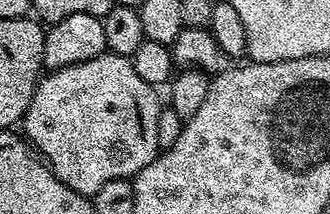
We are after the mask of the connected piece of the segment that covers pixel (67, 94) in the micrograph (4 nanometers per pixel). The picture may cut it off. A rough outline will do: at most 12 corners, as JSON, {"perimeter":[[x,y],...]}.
{"perimeter":[[104,51],[48,71],[21,132],[91,198],[159,155],[156,89]]}

